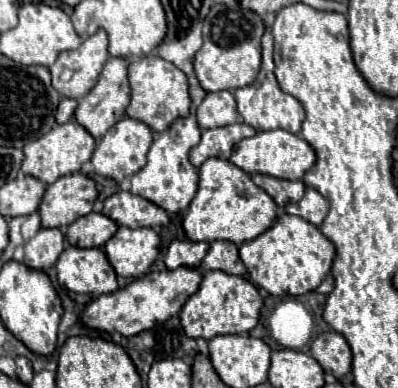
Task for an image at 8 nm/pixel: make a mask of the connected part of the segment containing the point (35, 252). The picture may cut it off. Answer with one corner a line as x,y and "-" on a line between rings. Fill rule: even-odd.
39,229
35,237
25,243
25,265
45,271
55,265
57,257
65,249
65,237
59,229

